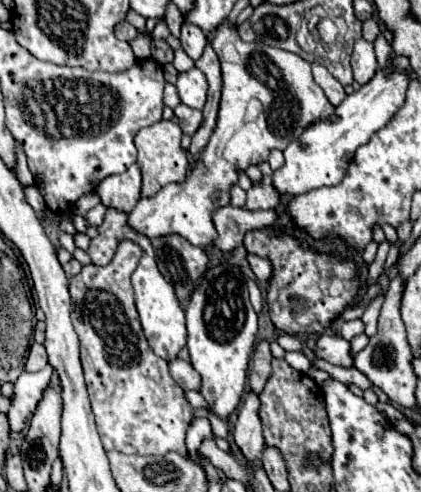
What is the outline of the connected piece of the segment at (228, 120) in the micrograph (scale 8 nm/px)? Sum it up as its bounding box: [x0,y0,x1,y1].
[128,19,334,247]

